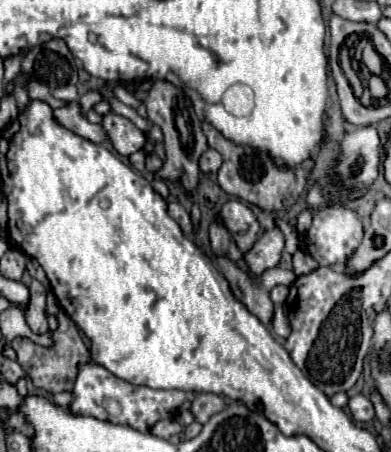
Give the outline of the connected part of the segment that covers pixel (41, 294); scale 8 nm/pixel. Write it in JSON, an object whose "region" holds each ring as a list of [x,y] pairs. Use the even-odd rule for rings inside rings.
{"region":[[[32,280],[30,284],[30,300],[28,306],[24,308],[24,318],[30,326],[30,330],[38,330],[40,334],[48,332],[48,322],[46,322],[46,288],[38,282]]]}

